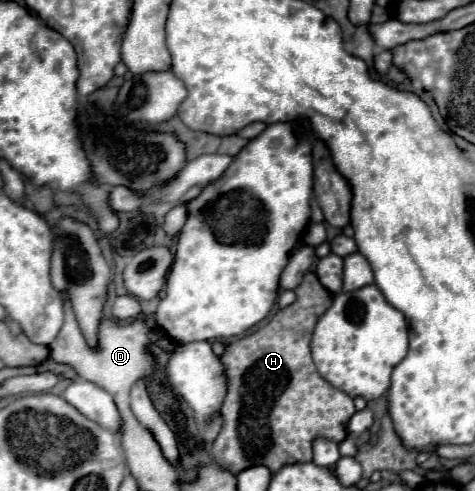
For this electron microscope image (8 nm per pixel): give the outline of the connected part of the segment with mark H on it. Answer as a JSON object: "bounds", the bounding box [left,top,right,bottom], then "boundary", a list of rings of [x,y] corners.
{"bounds":[212,273,356,475],"boundary":[[[308,273],[296,289],[296,297],[298,299],[290,307],[276,313],[264,327],[250,333],[248,337],[238,339],[236,343],[230,343],[228,351],[222,355],[222,363],[226,363],[226,373],[230,379],[230,389],[222,407],[224,423],[214,441],[212,457],[220,469],[226,469],[234,475],[254,465],[264,465],[274,475],[284,465],[310,463],[312,441],[318,437],[330,439],[334,443],[344,441],[346,423],[356,413],[352,397],[334,389],[326,379],[322,379],[310,355],[310,337],[318,315],[322,315],[332,305],[330,291],[322,287],[316,273]]]}

